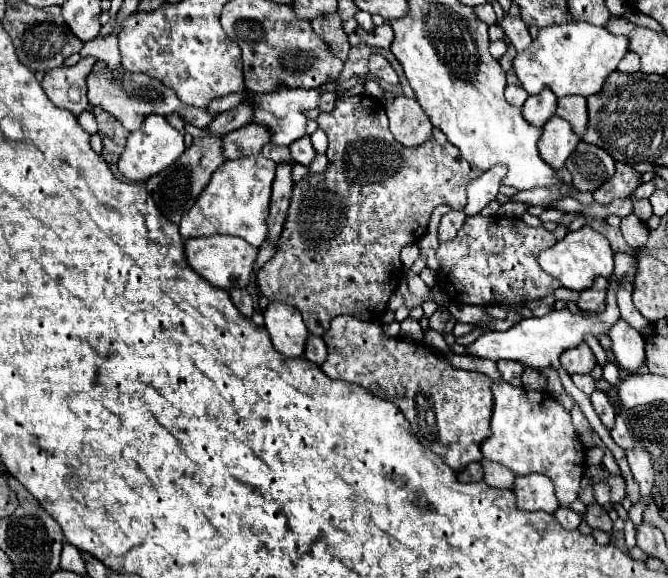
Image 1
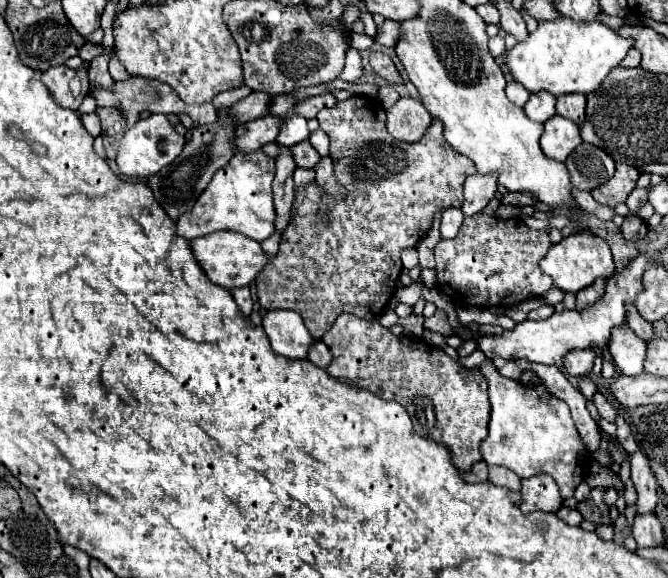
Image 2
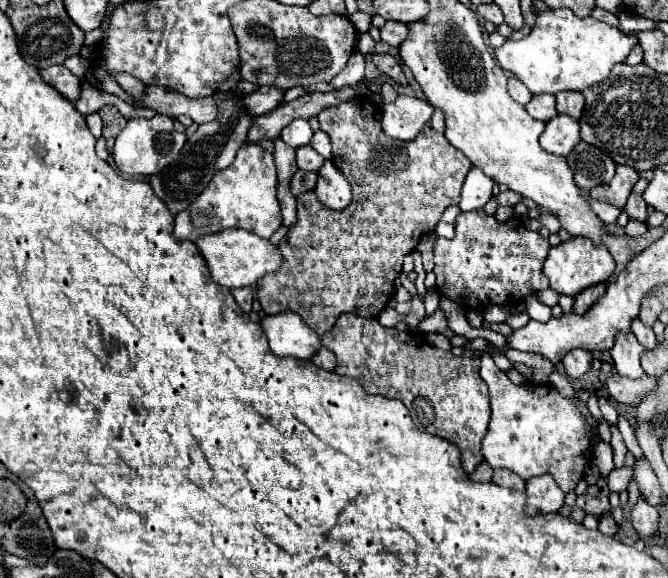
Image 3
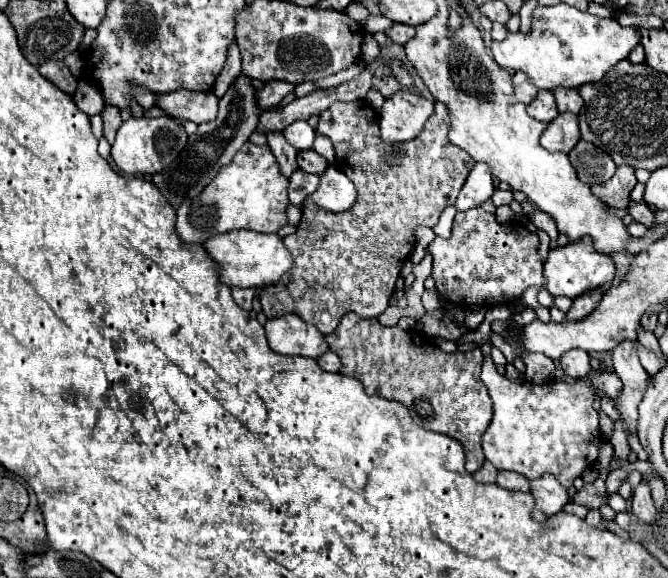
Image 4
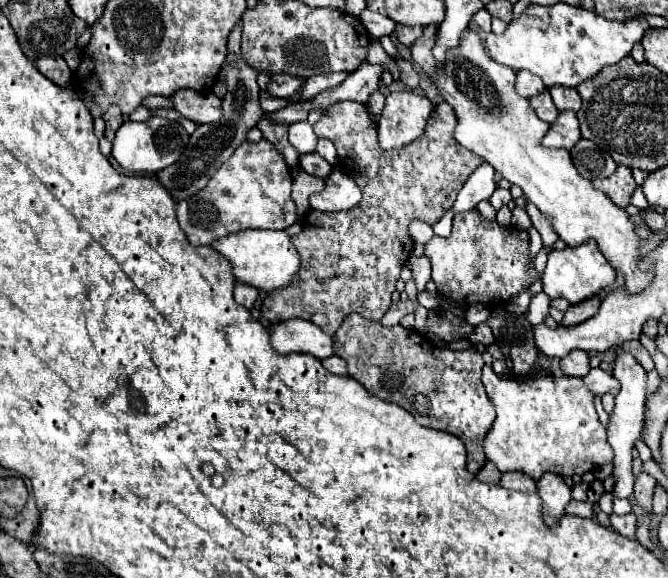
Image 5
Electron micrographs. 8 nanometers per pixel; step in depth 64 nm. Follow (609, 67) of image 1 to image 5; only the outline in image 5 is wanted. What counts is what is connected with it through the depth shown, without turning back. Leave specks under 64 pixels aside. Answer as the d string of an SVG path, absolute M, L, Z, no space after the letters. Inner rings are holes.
M530 4L518 20L508 24L508 30L502 36L492 32L486 34L486 48L498 64L504 64L512 70L528 70L540 76L546 88L574 88L580 82L594 78L602 68L612 66L628 56L632 46L642 40L646 30L650 30L650 26L644 20L614 22L570 4Z

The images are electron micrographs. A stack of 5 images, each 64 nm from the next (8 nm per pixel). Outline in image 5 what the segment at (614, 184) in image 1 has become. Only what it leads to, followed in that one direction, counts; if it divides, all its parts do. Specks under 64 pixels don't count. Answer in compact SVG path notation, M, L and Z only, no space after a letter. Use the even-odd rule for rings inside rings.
M618 166L616 172L610 178L594 180L592 184L594 184L596 190L604 192L618 208L626 208L630 204L630 196L632 196L632 192L636 188L632 172L626 166Z

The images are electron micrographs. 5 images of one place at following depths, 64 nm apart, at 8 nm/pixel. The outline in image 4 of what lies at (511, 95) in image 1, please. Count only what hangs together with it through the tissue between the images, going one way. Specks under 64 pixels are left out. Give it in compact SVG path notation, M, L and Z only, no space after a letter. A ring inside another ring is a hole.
M514 72L512 82L514 82L514 96L516 96L516 100L522 102L522 104L530 104L530 100L534 100L538 90L526 80L526 76L522 72Z

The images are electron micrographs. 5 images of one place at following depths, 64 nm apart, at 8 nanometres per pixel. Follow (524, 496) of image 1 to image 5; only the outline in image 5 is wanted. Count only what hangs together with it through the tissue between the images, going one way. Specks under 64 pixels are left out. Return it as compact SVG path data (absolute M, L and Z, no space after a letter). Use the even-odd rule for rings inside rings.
M550 472L538 480L538 496L542 500L542 520L546 526L554 526L572 500L566 482Z

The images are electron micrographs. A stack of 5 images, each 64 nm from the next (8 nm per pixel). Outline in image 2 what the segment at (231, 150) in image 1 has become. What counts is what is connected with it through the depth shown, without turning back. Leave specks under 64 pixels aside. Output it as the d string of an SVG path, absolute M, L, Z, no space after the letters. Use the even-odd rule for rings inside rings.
M262 116L258 120L238 126L238 136L234 136L234 150L238 152L256 152L264 144L274 142L278 136L282 120L276 116Z

